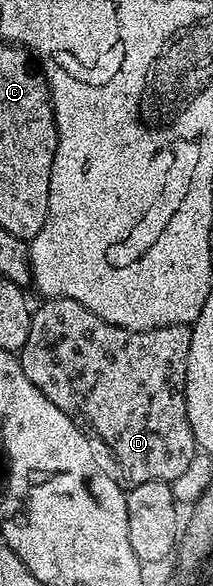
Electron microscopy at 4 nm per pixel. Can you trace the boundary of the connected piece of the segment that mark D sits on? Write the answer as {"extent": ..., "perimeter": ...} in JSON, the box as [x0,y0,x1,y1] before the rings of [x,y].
{"extent":[20,298,196,486],"perimeter":[[[48,298],[39,301],[39,306],[33,307],[30,316],[30,327],[28,328],[28,340],[24,340],[20,351],[20,361],[24,368],[24,376],[28,376],[28,380],[32,380],[32,384],[41,394],[48,396],[48,400],[52,400],[52,404],[56,404],[56,408],[60,408],[60,412],[64,412],[64,416],[68,416],[80,427],[83,431],[89,432],[95,439],[99,438],[108,449],[114,453],[114,458],[118,461],[118,466],[122,469],[121,477],[127,478],[127,483],[130,486],[139,486],[140,484],[148,484],[149,482],[169,482],[171,484],[177,483],[177,478],[182,478],[190,470],[190,465],[194,462],[194,450],[196,454],[196,443],[194,440],[194,433],[190,427],[190,421],[188,420],[188,412],[186,411],[186,369],[188,368],[188,352],[190,351],[190,326],[165,326],[164,328],[156,328],[155,330],[129,330],[128,328],[120,328],[116,324],[108,324],[107,318],[101,318],[96,316],[96,312],[88,312],[88,308],[84,308],[84,304],[80,304],[76,300],[71,298]]]}

